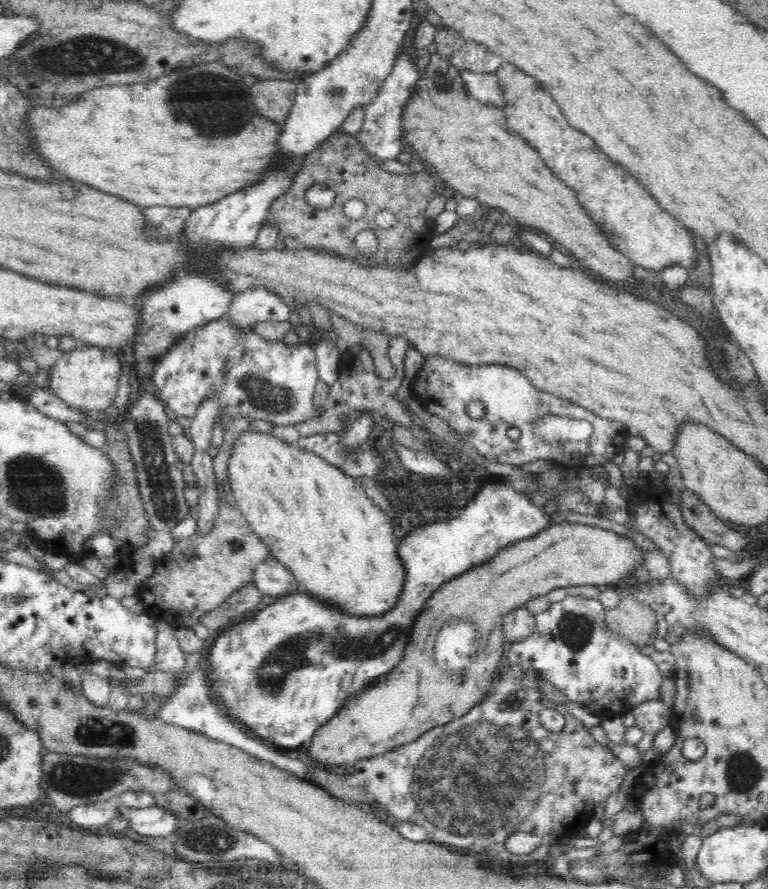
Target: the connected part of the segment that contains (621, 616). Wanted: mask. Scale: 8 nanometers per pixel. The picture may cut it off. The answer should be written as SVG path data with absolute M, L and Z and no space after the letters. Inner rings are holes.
M625 594L622 602L605 612L608 628L638 647L653 644L658 636L656 615L650 606Z

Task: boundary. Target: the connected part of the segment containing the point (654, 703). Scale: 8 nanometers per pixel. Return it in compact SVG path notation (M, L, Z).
M661 699L642 702L634 706L631 713L635 718L635 725L645 734L658 733L672 724L671 708L665 706Z

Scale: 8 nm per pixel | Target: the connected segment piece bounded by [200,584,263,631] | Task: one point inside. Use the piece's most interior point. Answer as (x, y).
(249, 598)

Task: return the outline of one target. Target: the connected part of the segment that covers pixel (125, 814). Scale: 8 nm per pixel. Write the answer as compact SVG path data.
M120 804L118 811L121 817L129 823L129 828L146 836L156 838L166 838L170 834L175 836L174 830L179 828L180 819L156 804L146 808L128 808Z

